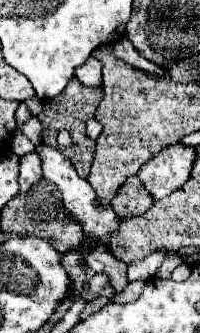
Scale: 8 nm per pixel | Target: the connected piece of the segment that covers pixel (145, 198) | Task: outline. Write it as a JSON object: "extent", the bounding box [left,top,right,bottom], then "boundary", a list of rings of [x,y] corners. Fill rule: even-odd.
{"extent":[112,176,154,218],"boundary":[[[136,176],[128,178],[122,184],[122,188],[118,190],[116,198],[112,200],[112,208],[118,214],[118,218],[138,216],[138,214],[146,212],[152,204],[154,204],[152,194],[146,192],[146,188],[142,186],[142,182]]]}

